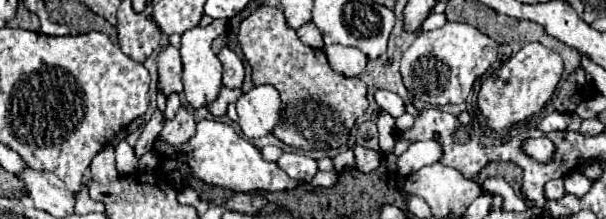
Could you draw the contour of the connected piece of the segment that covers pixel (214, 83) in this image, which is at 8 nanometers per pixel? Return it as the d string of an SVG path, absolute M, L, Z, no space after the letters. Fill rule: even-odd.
M214 19L208 27L194 27L190 31L186 31L182 35L182 47L180 47L180 55L182 55L182 63L184 63L184 95L186 101L192 109L200 109L210 105L212 101L218 99L220 89L222 89L222 63L220 59L212 53L210 43L218 37L226 33L226 19Z

